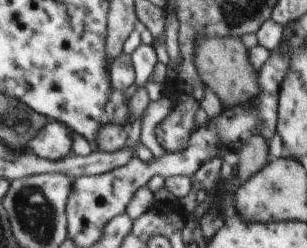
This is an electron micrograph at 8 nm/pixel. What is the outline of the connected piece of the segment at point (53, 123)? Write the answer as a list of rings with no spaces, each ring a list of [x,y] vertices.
[[[51,120],[27,143],[27,148],[45,160],[58,161],[72,153],[73,129],[58,120]]]

